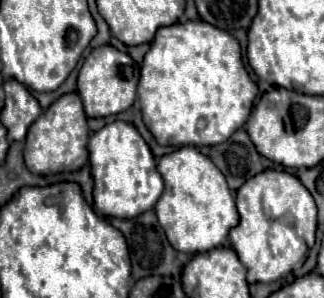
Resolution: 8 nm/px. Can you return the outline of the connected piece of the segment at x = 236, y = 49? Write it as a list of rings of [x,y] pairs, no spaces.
[[[202,20],[160,28],[138,80],[144,124],[162,146],[200,148],[226,142],[246,124],[256,94],[258,86],[244,68],[238,40]]]

